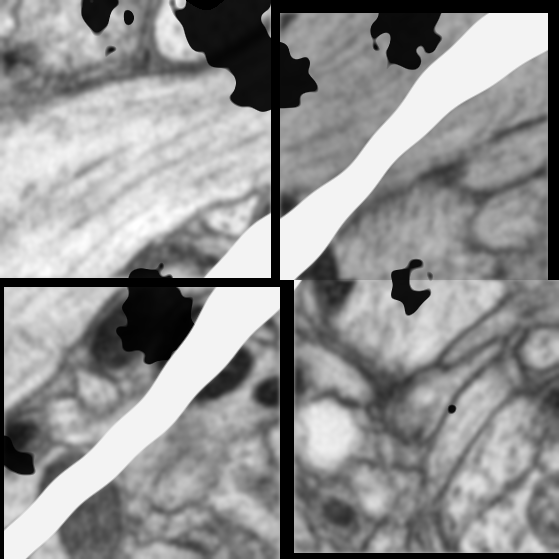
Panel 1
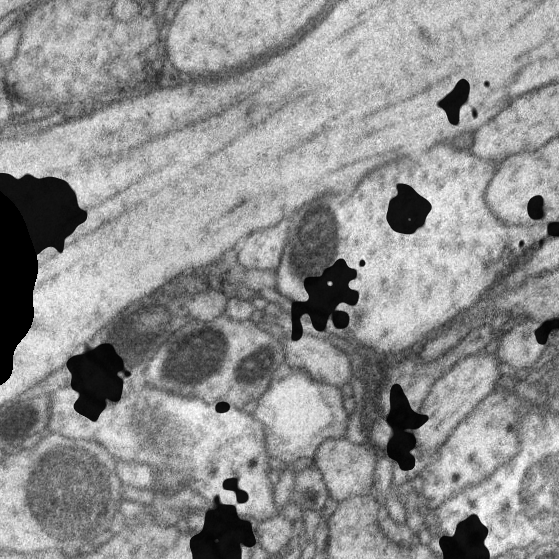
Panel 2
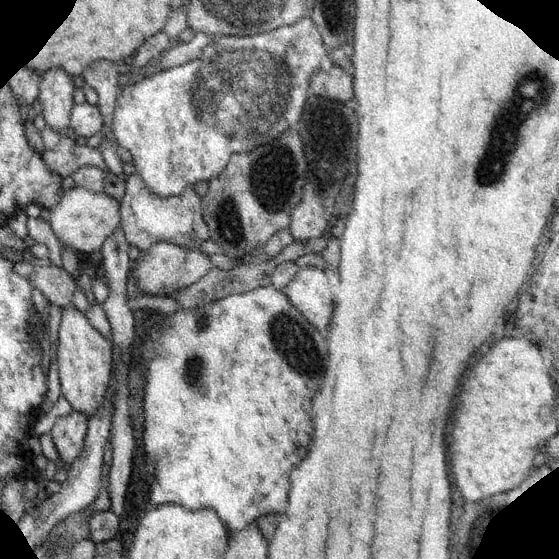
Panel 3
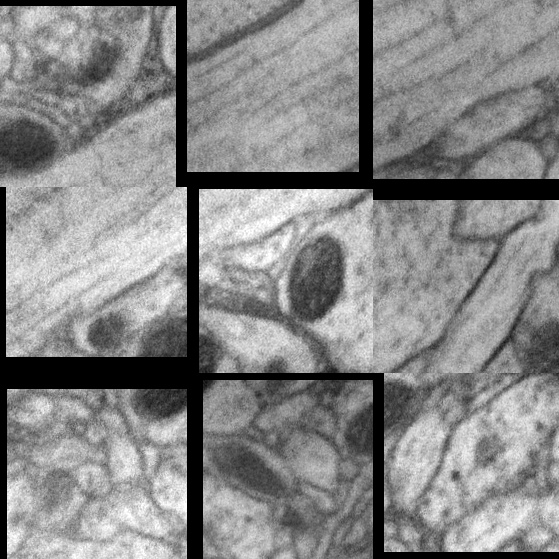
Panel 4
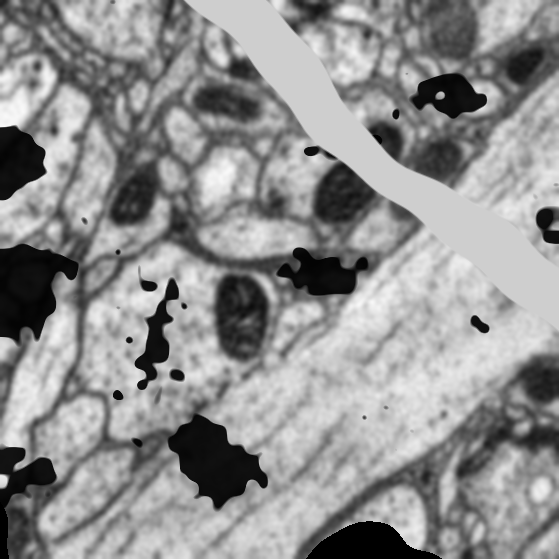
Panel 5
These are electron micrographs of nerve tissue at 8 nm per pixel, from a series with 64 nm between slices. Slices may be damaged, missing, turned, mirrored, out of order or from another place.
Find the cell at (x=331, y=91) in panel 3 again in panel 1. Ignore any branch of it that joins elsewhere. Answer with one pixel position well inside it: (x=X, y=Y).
(x=102, y=395)

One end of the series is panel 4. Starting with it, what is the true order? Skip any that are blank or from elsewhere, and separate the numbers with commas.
4, 5, 1, 2, 3

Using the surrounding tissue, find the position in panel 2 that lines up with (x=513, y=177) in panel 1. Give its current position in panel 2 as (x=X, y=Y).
(x=522, y=145)

